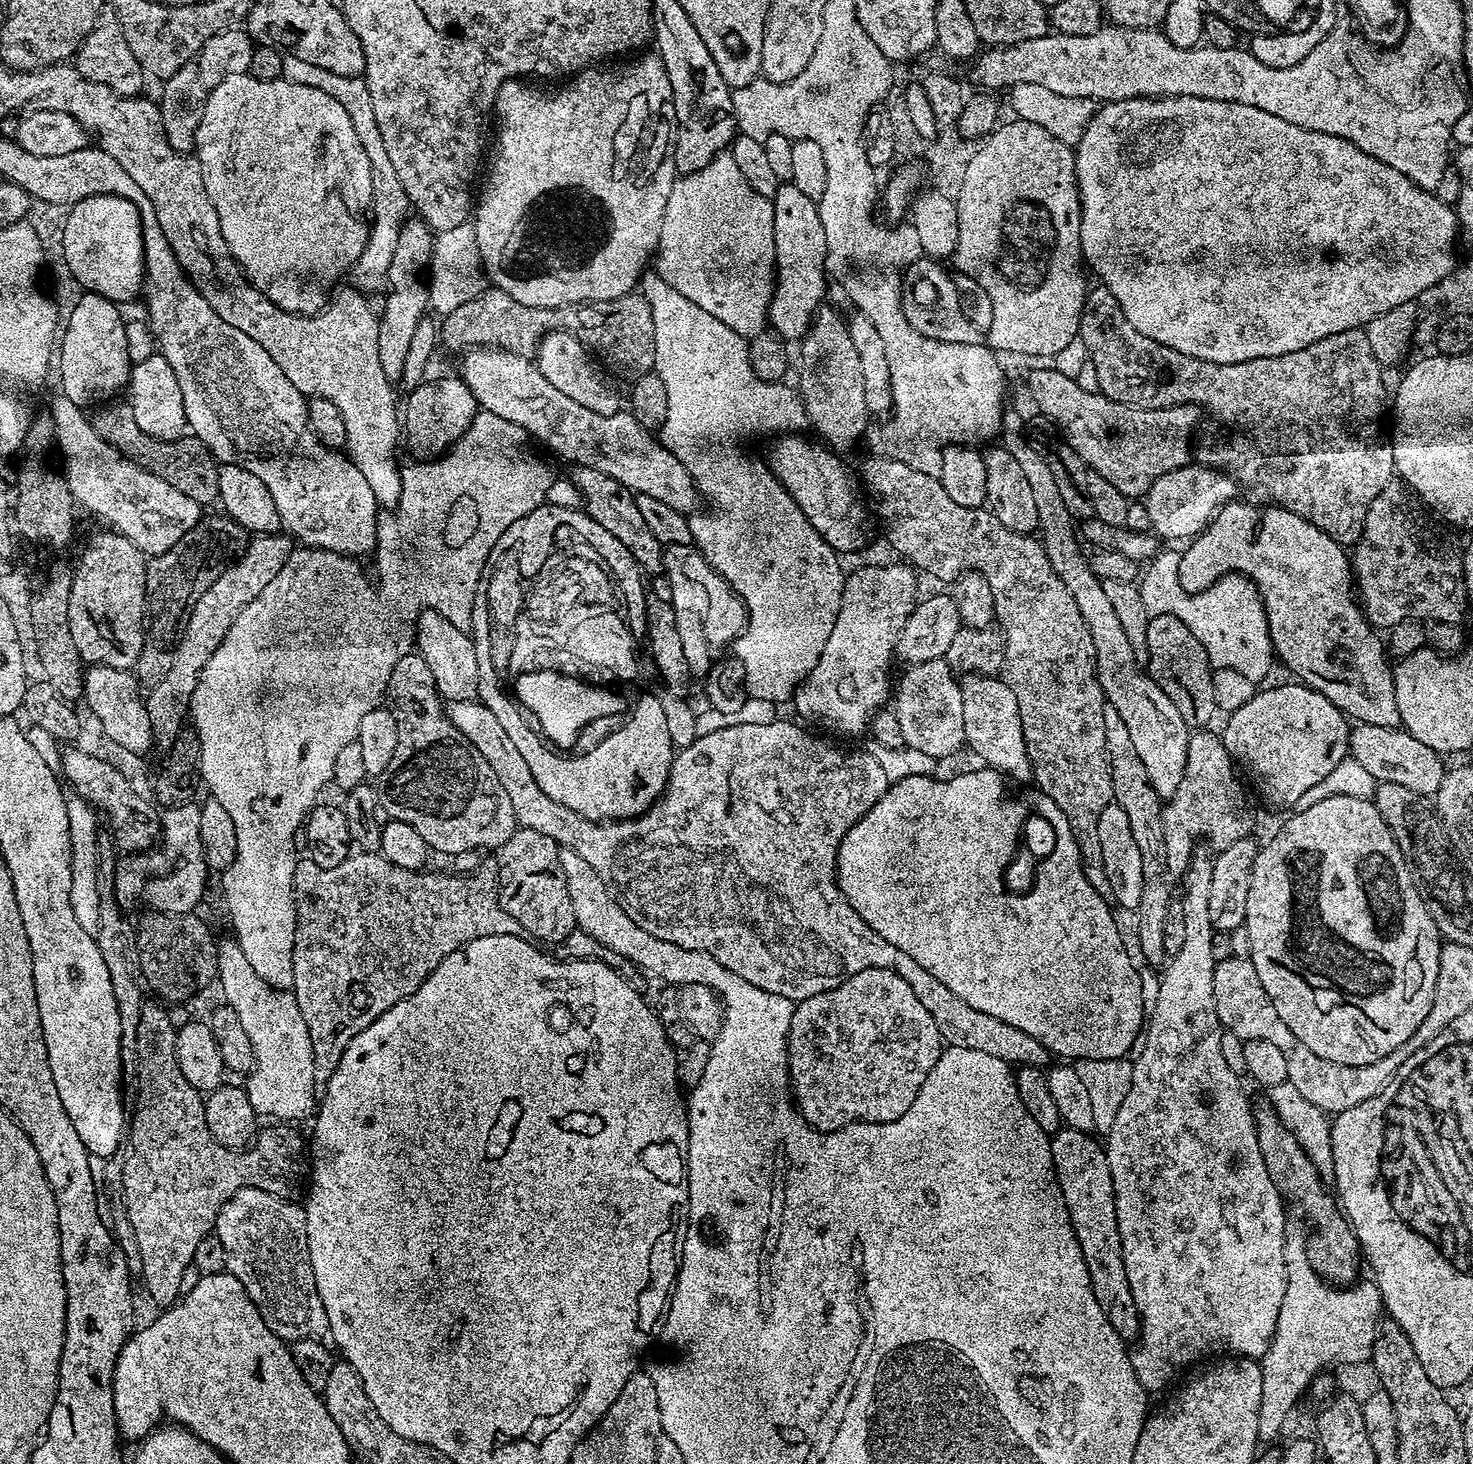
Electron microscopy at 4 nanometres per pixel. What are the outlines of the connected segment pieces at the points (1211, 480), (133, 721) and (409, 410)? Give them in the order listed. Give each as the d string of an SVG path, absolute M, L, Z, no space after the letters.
M1192 462L1183 468L1175 468L1162 474L1162 478L1158 478L1150 486L1142 503L1148 512L1151 531L1161 541L1187 541L1199 536L1207 528L1210 521L1216 517L1216 511L1229 503L1237 495L1236 491L1238 485L1231 476L1218 474L1214 468Z
M91 665L84 673L83 703L87 711L98 716L106 734L128 750L141 754L148 753L153 745L150 714L145 697L142 695L142 685L136 678L135 671L114 666Z
M458 376L453 378L438 378L436 380L427 379L422 381L414 389L411 389L406 395L406 404L402 406L402 428L404 431L404 440L408 442L409 448L415 453L414 456L419 459L431 459L449 450L462 434L469 428L470 422L478 414L478 405L476 399L466 386L464 380Z

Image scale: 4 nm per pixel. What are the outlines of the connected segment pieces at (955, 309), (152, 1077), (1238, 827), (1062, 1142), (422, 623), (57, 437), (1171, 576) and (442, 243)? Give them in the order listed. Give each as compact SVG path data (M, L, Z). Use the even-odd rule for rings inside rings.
M919 258L904 269L900 285L900 310L910 327L926 338L955 344L973 343L972 324L960 309L956 284L940 264L943 263L936 258Z
M145 1002L140 1011L138 1018L138 1042L136 1043L136 1054L134 1063L136 1063L136 1105L130 1108L130 1123L126 1128L126 1147L123 1149L124 1165L118 1169L118 1175L121 1180L121 1186L124 1189L124 1206L123 1215L128 1215L128 1224L132 1227L132 1236L136 1239L136 1252L140 1255L140 1276L144 1279L144 1288L148 1291L148 1296L154 1303L159 1306L171 1306L180 1299L185 1291L184 1275L190 1272L192 1268L192 1259L194 1258L194 1250L198 1247L198 1242L202 1242L202 1238L206 1238L216 1226L216 1215L220 1212L220 1207L226 1203L239 1188L257 1188L263 1192L269 1192L275 1196L283 1196L285 1198L295 1197L295 1192L301 1188L306 1180L306 1140L300 1137L299 1127L293 1126L288 1122L272 1122L267 1126L261 1127L258 1135L255 1137L254 1143L247 1150L236 1151L219 1144L214 1138L214 1134L210 1134L210 1130L206 1126L206 1110L204 1109L204 1096L194 1086L190 1086L190 1082L186 1082L186 1078L182 1078L182 1069L178 1066L178 1054L176 1053L176 1029L177 1025L172 1024L172 1020L168 1017L168 1012L163 1008L163 1003L152 1004Z
M1196 730L1193 731L1191 735L1189 735L1188 745L1186 746L1186 764L1184 766L1182 780L1178 782L1178 788L1174 790L1174 794L1170 797L1167 797L1166 803L1163 805L1162 811L1160 813L1160 822L1162 824L1162 842L1164 843L1164 866L1167 875L1172 878L1175 878L1175 876L1176 878L1183 877L1184 872L1188 869L1188 863L1191 862L1194 855L1194 849L1192 849L1192 847L1195 846L1196 839L1198 839L1199 836L1205 836L1205 838L1213 844L1213 849L1219 850L1225 848L1226 846L1230 846L1234 842L1245 839L1245 837L1251 833L1248 831L1250 831L1252 828L1252 812L1250 809L1248 809L1248 800L1246 797L1244 797L1244 788L1242 785L1240 785L1239 778L1236 777L1235 770L1237 771L1237 769L1234 767L1232 756L1226 750L1223 739L1221 739L1217 733L1215 736L1214 733L1208 731L1212 730Z
M1061 1127L1060 1131L1051 1133L1052 1165L1060 1187L1060 1199L1068 1211L1068 1221L1072 1224L1082 1258L1088 1267L1088 1277L1090 1278L1090 1287L1094 1290L1094 1298L1098 1302L1098 1306L1102 1306L1110 1326L1114 1326L1114 1330L1125 1342L1132 1342L1140 1335L1140 1315L1134 1306L1134 1298L1130 1294L1130 1282L1126 1278L1126 1270L1120 1257L1120 1235L1114 1210L1114 1186L1110 1178L1108 1154L1105 1145L1101 1141L1099 1144L1095 1138L1097 1139L1095 1135L1082 1130L1066 1127Z
M424 608L414 620L414 648L426 662L434 678L434 686L445 701L477 699L478 662L474 658L474 642L468 632L458 630L434 609Z
M63 394L57 395L53 402L50 419L55 447L60 447L64 455L62 475L79 507L81 504L86 511L101 516L109 529L130 538L148 558L166 554L166 550L189 535L192 516L202 512L202 505L194 502L194 498L186 498L182 490L174 490L170 482L110 446L110 442L94 430L89 413Z
M1157 551L1151 560L1147 561L1145 570L1138 580L1138 587L1142 594L1142 606L1152 616L1158 614L1170 614L1178 618L1178 622L1184 623L1190 629L1190 634L1202 642L1202 646L1208 650L1208 662L1213 669L1233 668L1247 676L1255 677L1260 664L1273 663L1274 653L1272 639L1268 633L1268 619L1264 614L1264 603L1260 601L1260 594L1256 591L1255 584L1247 576L1239 574L1225 574L1201 592L1187 592L1180 584L1178 578L1178 566L1180 565L1180 552Z
M465 222L450 230L435 233L432 242L432 263L426 283L431 311L440 312L441 317L448 316L458 310L458 306L470 302L470 298L478 298L478 294L485 291L486 273L478 250L475 223Z

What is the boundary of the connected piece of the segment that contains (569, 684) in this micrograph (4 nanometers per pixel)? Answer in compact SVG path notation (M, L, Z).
M552 671L542 673L522 674L522 677L514 681L514 691L517 701L538 720L539 729L552 740L562 744L572 741L572 736L576 730L584 724L585 720L598 720L600 713L615 712L621 715L626 708L626 704L617 702L612 696L604 695L604 692L597 691L596 687L585 687L579 683L573 683L571 679L563 678Z

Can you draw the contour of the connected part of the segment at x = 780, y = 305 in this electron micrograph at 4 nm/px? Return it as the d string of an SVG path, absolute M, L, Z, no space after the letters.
M784 182L777 187L776 195L771 197L772 206L772 251L774 253L774 287L772 289L772 297L767 301L767 323L770 325L771 331L775 332L781 338L789 338L795 336L800 338L808 329L808 325L813 318L813 313L816 311L821 302L825 299L824 296L824 280L826 281L824 258L827 254L826 239L823 233L822 222L819 221L818 210L816 209L817 201L811 200L807 196L797 190L796 186L789 182Z

